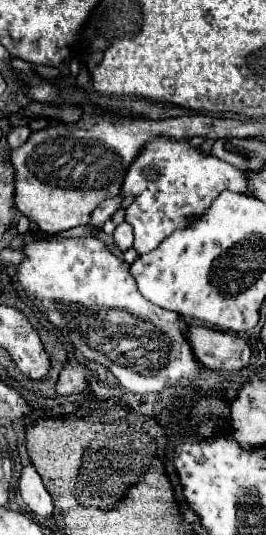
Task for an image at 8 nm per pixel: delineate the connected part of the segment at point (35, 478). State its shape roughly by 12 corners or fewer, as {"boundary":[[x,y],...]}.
{"boundary":[[31,466],[21,470],[19,492],[31,512],[53,514],[53,500]]}

